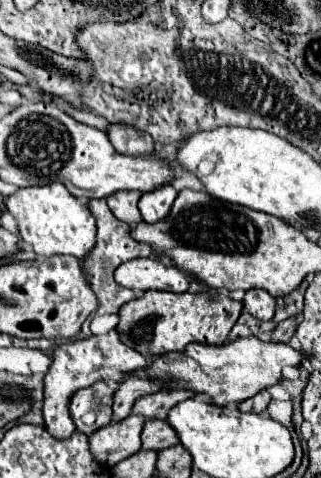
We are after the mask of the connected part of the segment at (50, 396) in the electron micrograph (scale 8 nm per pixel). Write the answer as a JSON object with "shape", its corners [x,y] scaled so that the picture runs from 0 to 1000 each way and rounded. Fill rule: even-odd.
{"shape":[[[355,686],[324,703],[280,703],[274,711],[243,711],[218,720],[187,720],[162,732],[162,766],[137,791],[137,891],[156,912],[181,921],[206,921],[237,904],[237,891],[212,862],[218,828],[249,816],[274,812],[305,795],[386,795],[417,774],[455,770],[461,753],[411,724],[380,715],[380,699]],[[293,728],[312,736],[318,753],[293,753]]]}

